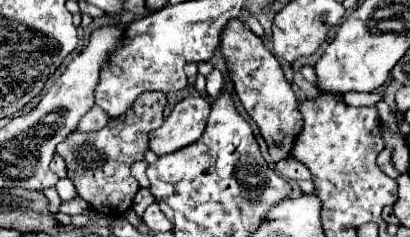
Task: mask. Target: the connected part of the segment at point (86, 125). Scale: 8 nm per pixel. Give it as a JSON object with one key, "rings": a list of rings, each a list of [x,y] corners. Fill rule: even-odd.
{"rings":[[[93,106],[83,118],[81,118],[81,122],[79,122],[79,132],[93,132],[93,130],[101,130],[107,122],[109,122],[111,118],[109,118],[109,114],[105,114],[103,112],[103,108],[97,108],[97,106]]]}

